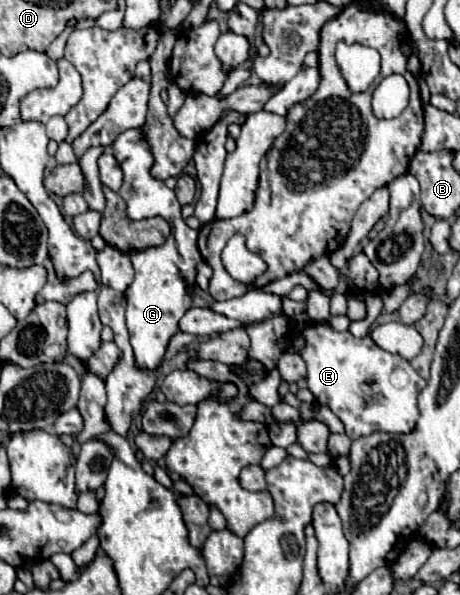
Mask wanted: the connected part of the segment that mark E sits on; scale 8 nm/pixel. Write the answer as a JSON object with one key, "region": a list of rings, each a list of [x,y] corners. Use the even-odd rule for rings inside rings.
{"region":[[[310,323],[300,335],[306,341],[300,355],[308,367],[308,389],[318,405],[330,407],[344,423],[350,439],[374,431],[408,433],[414,429],[418,419],[416,397],[426,381],[406,359],[380,349],[370,337],[356,339],[348,331],[334,331],[328,323]]]}

